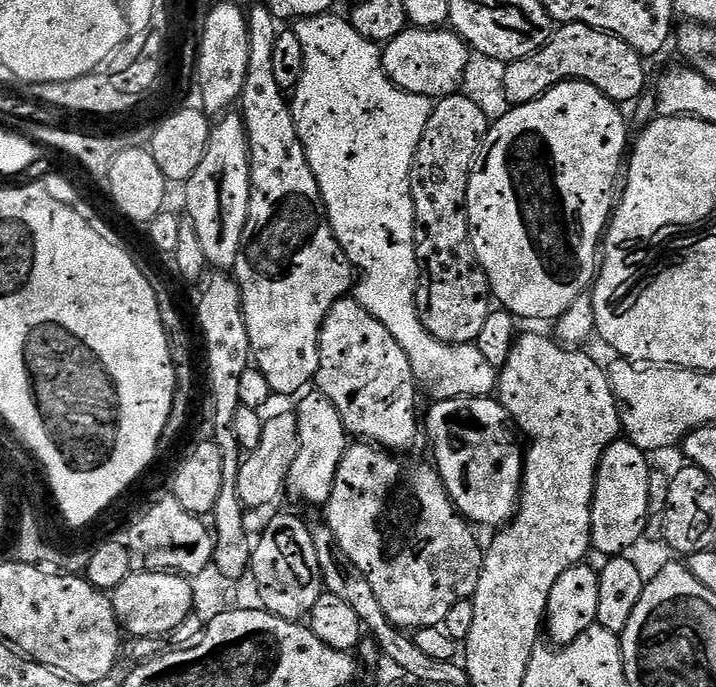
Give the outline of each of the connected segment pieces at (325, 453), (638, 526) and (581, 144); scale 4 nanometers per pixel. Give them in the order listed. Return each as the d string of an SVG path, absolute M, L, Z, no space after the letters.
M319 390L309 391L301 395L299 400L300 405L295 405L294 411L298 422L300 449L298 458L294 458L294 466L290 466L286 492L289 497L292 495L304 504L324 506L334 490L334 478L338 474L344 452L350 447L350 437L342 426L338 410L334 410L334 406Z
M626 438L615 440L602 454L602 462L596 471L590 514L592 548L600 551L601 557L625 555L635 543L644 539L653 474L653 469L648 468L648 460L646 453Z
M567 80L561 84L556 84L546 94L542 94L534 102L526 102L525 104L517 104L507 109L509 112L501 118L500 121L493 123L489 127L488 132L484 135L484 144L480 148L480 155L476 157L476 164L472 168L470 174L470 182L468 183L468 235L472 237L472 249L478 258L478 262L482 266L482 270L486 274L488 284L492 288L492 295L497 301L500 300L505 309L511 312L513 316L524 320L548 320L548 322L555 322L566 310L570 310L570 306L574 302L574 298L585 295L591 289L594 283L594 277L598 271L598 253L602 248L602 237L610 223L610 217L614 211L614 192L612 196L612 187L616 184L616 175L621 175L622 165L626 160L626 153L630 148L630 136L628 140L628 124L624 121L621 105L615 104L610 98L606 98L606 94L602 94L593 84L587 84L581 80Z

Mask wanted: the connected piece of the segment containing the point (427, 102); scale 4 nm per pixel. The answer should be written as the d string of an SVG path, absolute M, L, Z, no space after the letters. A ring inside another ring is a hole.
M336 15L306 16L295 21L294 30L298 34L298 42L302 42L302 51L306 54L306 70L302 70L302 82L298 82L298 86L291 93L290 103L294 126L298 130L298 138L302 142L302 146L306 150L310 170L318 182L318 190L324 199L324 208L328 211L328 221L346 254L346 258L354 269L354 298L366 310L370 310L370 314L374 314L374 318L378 318L378 322L382 322L382 326L386 326L386 330L390 330L394 342L398 342L398 346L402 346L402 350L406 350L406 358L410 358L410 366L419 387L423 391L425 388L432 395L433 401L462 398L463 396L492 396L498 388L498 369L490 366L490 363L486 362L486 358L482 358L482 354L477 350L475 344L447 344L434 338L434 334L430 334L430 330L426 330L426 326L422 326L422 318L416 309L416 287L420 281L420 267L416 261L416 215L410 194L410 166L414 162L418 142L422 142L426 122L430 122L430 114L434 107L433 97L410 94L399 88L384 72L381 45L362 38L362 34L358 34L358 30L354 30L351 19L344 17L343 20L342 17Z

